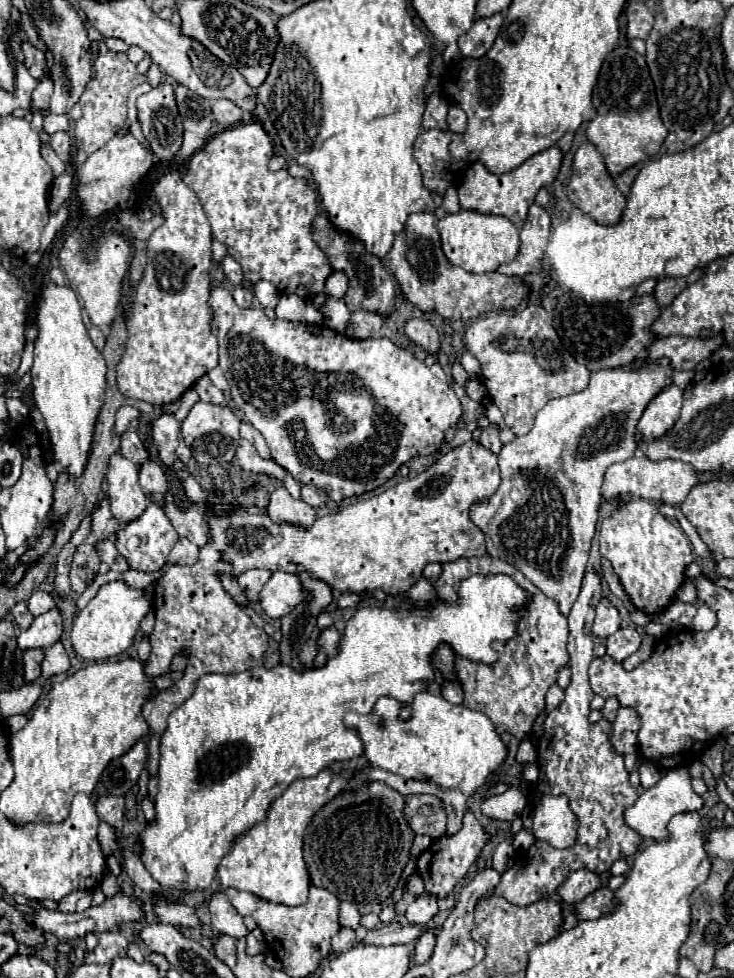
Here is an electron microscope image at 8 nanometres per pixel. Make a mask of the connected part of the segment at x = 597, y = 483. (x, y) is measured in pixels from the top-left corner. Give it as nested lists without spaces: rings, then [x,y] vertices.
[[[667,359],[649,361],[645,365],[601,369],[591,373],[587,389],[551,399],[535,419],[533,429],[527,435],[503,445],[499,453],[501,485],[489,501],[475,503],[471,507],[473,523],[485,533],[487,553],[515,565],[535,587],[539,587],[547,597],[555,599],[563,615],[569,615],[573,601],[579,595],[585,565],[589,559],[591,541],[595,535],[595,525],[599,517],[601,485],[605,469],[611,463],[625,461],[637,451],[637,423],[649,401],[673,383],[673,369]]]

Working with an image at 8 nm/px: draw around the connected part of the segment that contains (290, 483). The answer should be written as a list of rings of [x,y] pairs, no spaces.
[[[241,439],[239,447],[237,447],[237,461],[239,461],[243,471],[251,471],[251,473],[259,473],[259,475],[267,475],[267,477],[279,479],[285,485],[285,489],[289,489],[289,493],[295,499],[299,499],[299,487],[301,485],[281,465],[275,465],[275,461],[261,459],[257,455],[255,447],[249,441],[245,441],[245,439]]]

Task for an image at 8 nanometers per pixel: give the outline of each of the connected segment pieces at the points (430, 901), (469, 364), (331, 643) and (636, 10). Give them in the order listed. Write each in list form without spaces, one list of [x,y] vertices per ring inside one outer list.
[[[421,895],[413,903],[409,903],[405,917],[409,919],[409,923],[427,925],[435,917],[437,911],[439,911],[437,897],[433,897],[433,895]]]
[[[465,353],[465,355],[461,355],[461,365],[465,367],[465,371],[467,371],[467,375],[469,375],[469,379],[477,379],[479,377],[479,361],[471,355],[471,353]]]
[[[329,627],[329,629],[323,629],[321,637],[319,637],[319,653],[315,657],[315,663],[313,667],[323,667],[331,657],[335,657],[335,653],[339,651],[339,631],[335,627]]]
[[[629,1],[627,9],[627,37],[629,39],[647,39],[653,29],[653,13],[641,1]]]

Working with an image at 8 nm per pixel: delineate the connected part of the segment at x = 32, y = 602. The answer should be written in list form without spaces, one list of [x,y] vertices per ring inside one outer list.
[[[35,591],[31,595],[31,599],[27,601],[27,605],[29,605],[29,611],[33,615],[41,615],[41,613],[45,613],[45,611],[55,607],[55,599],[47,591]]]

